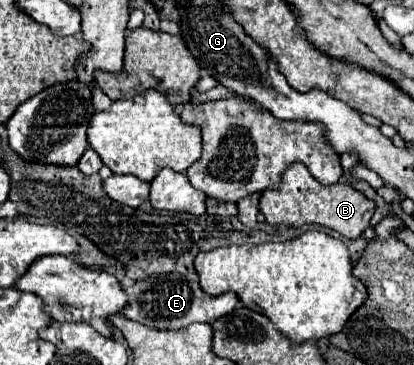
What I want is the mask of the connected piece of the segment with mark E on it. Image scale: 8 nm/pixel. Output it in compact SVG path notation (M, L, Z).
M177 272L137 280L133 286L125 286L123 290L129 300L127 306L121 310L121 314L133 322L139 322L155 330L179 330L187 328L193 322L211 322L215 318L229 314L237 304L237 296L233 292L221 296L209 296L201 290L199 282L187 280Z

